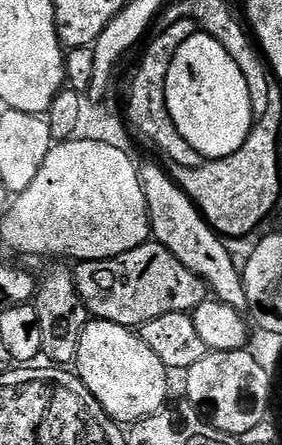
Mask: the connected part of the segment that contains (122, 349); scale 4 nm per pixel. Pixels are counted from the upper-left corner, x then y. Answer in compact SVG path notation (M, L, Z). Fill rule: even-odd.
M93 318L85 325L79 338L75 374L84 382L87 390L91 390L106 414L122 426L132 426L137 421L146 420L147 417L162 411L166 407L165 399L170 399L171 396L170 369L165 368L163 362L159 362L159 358L151 351L151 346L147 346L147 342L143 342L134 329L124 328L115 322Z

